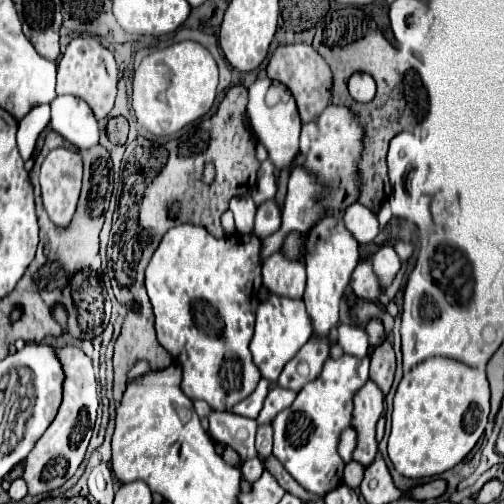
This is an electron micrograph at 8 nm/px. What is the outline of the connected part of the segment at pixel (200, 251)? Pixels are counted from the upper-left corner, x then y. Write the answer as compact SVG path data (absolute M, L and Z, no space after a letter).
M178 225L166 231L146 269L158 343L182 365L184 395L206 401L214 411L244 401L260 381L248 345L254 335L261 269L256 235L234 233L216 239L198 225Z

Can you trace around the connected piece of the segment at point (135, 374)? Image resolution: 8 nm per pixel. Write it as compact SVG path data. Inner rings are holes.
M138 361L138 363L130 369L130 373L128 373L128 383L144 377L144 375L150 373L150 371L152 371L152 369L150 369L150 363L148 363L148 361Z

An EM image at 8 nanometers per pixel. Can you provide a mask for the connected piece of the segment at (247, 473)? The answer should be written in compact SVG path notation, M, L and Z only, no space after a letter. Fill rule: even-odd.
M254 457L254 459L248 459L248 461L244 461L242 463L242 477L246 479L246 481L256 481L260 475L262 475L262 471L264 471L264 465L262 465L262 461L258 459L258 457Z

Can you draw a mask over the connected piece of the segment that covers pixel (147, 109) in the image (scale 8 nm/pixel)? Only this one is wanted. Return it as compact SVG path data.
M180 41L142 59L132 81L132 109L138 123L152 135L172 135L206 115L216 99L218 67L196 41Z

